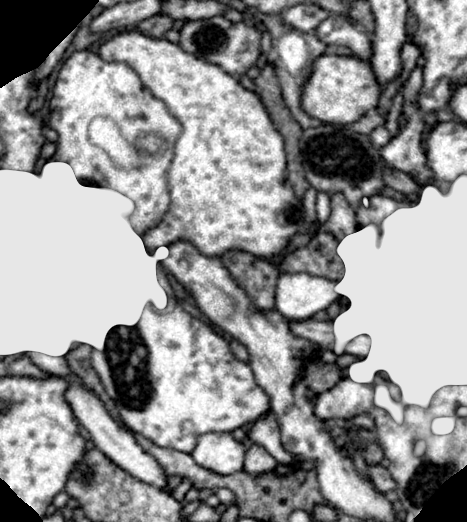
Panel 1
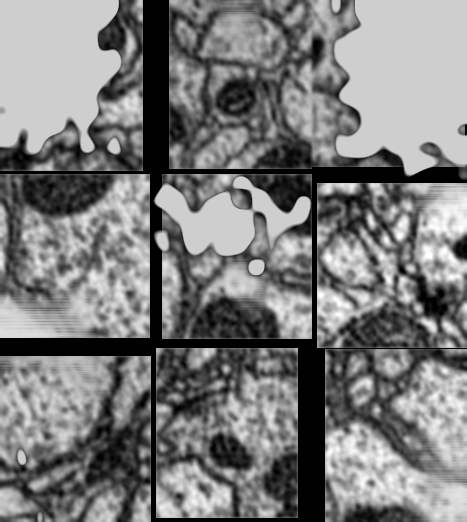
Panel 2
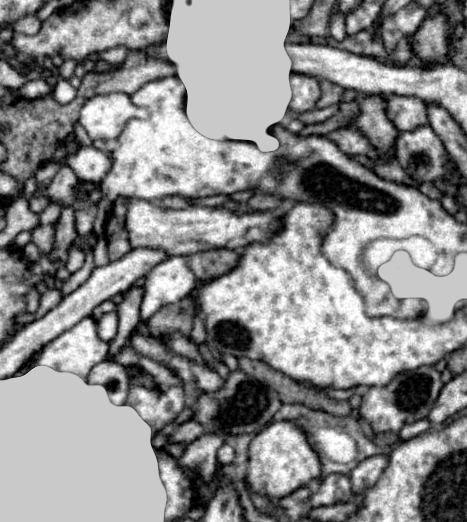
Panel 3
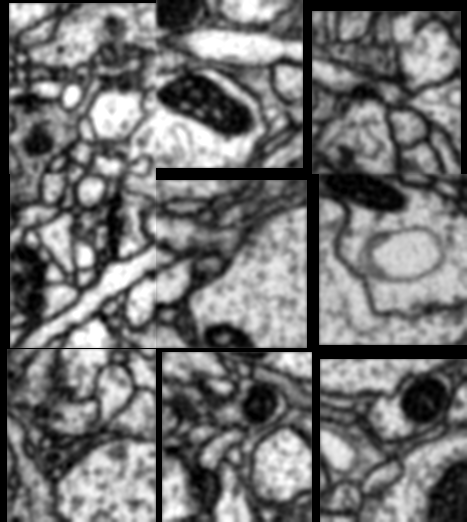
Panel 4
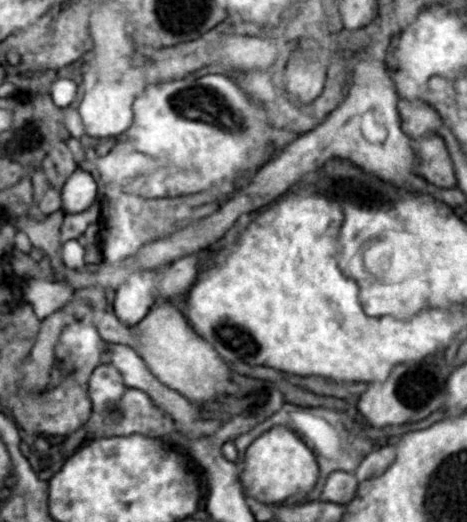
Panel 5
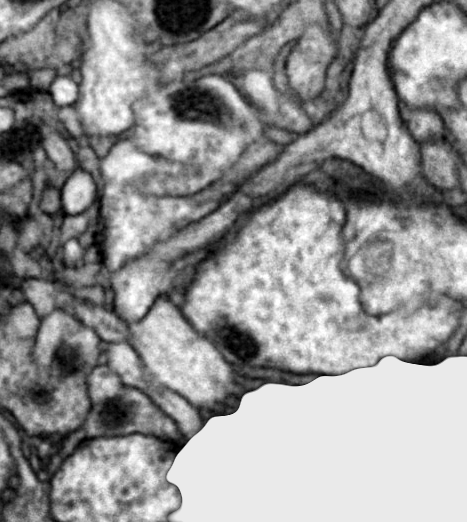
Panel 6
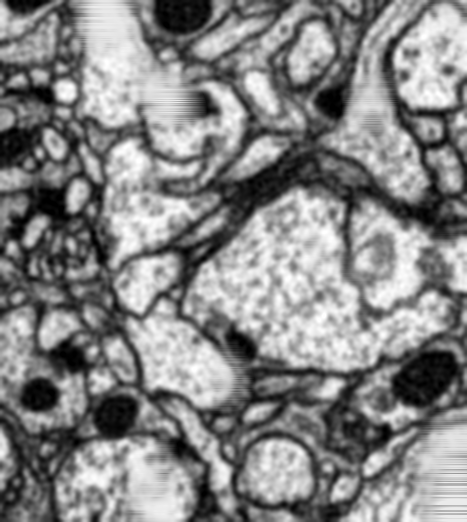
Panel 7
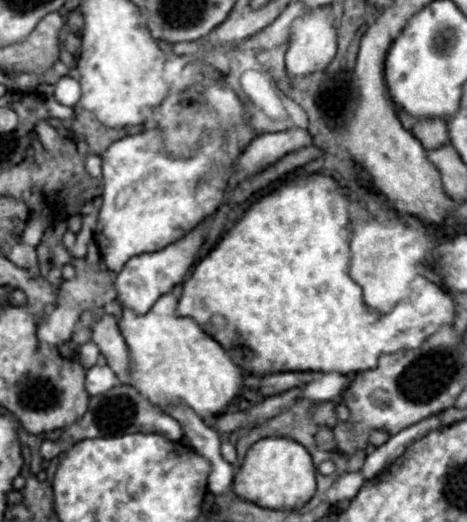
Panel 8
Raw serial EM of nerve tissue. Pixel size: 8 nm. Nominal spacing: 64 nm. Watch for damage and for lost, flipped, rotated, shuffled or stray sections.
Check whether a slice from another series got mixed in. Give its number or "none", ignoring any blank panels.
2

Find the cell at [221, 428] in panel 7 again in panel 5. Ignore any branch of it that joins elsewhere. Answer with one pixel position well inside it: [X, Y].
[204, 429]

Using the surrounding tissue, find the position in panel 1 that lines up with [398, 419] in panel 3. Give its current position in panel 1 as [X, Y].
[235, 33]

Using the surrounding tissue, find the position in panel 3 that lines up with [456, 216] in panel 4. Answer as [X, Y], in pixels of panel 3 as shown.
[448, 220]

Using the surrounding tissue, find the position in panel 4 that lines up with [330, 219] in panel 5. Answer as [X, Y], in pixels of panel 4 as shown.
[338, 215]

